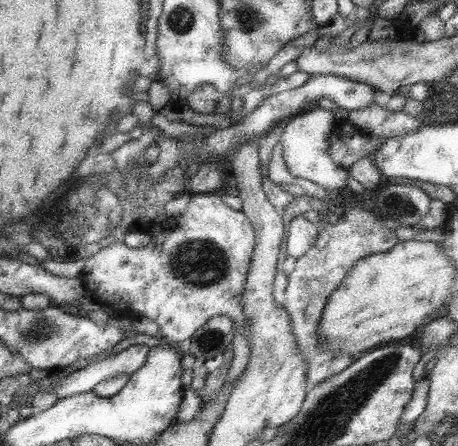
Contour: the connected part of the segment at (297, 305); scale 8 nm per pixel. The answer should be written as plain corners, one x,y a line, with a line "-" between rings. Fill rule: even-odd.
347,207
337,223
331,225
328,221
324,222
307,252
297,257
295,268
286,276
287,285
285,285
282,308
289,315
290,333
307,363
306,384
309,390
325,377
339,373
356,360
354,356
334,356
329,350
322,348
315,339
317,322
321,318
327,298
333,294
333,290
341,284
349,268
353,268
359,259
375,253
384,253
397,242
395,232
383,225
378,217
361,207

